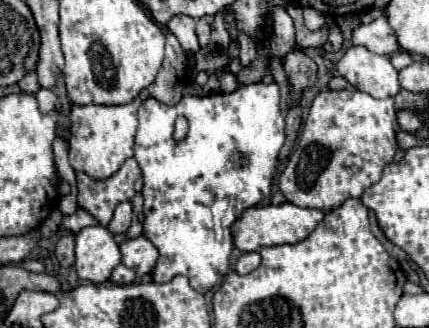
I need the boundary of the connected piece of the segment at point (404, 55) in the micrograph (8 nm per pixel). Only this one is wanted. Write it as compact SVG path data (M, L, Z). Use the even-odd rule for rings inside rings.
M400 50L400 52L392 54L390 60L392 60L392 64L394 64L396 70L402 70L402 68L406 68L406 66L412 64L412 56L410 56L406 50Z

